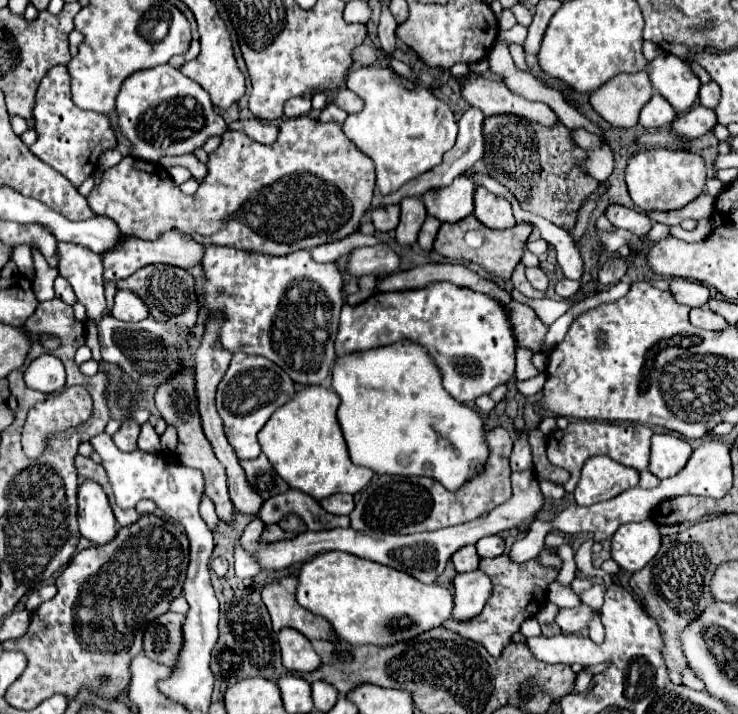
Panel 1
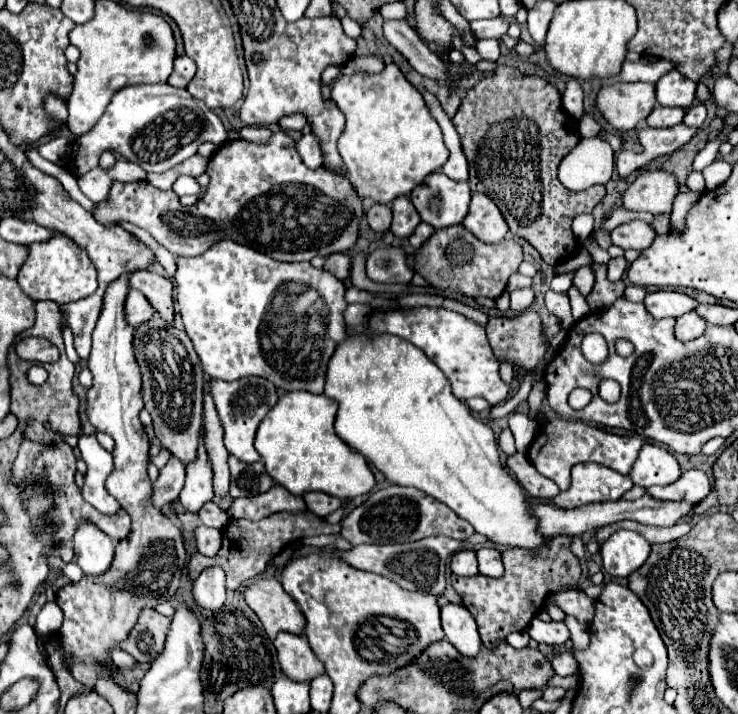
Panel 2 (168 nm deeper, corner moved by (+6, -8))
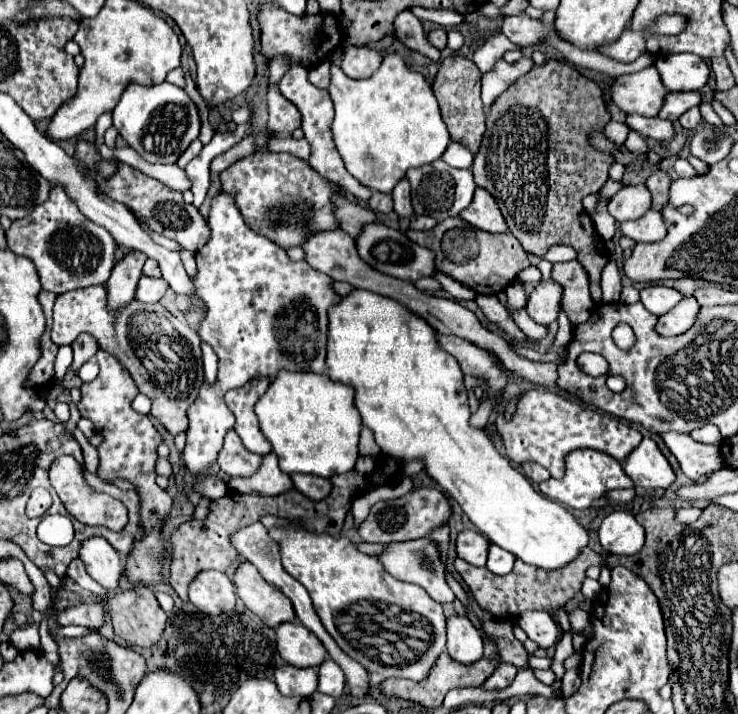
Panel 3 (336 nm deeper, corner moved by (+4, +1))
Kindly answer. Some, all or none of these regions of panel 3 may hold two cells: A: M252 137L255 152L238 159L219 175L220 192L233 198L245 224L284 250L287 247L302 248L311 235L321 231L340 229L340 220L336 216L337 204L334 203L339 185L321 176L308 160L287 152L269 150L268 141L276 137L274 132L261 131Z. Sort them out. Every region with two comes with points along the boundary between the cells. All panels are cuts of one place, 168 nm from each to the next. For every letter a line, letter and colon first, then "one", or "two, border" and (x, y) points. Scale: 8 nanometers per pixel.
A: one

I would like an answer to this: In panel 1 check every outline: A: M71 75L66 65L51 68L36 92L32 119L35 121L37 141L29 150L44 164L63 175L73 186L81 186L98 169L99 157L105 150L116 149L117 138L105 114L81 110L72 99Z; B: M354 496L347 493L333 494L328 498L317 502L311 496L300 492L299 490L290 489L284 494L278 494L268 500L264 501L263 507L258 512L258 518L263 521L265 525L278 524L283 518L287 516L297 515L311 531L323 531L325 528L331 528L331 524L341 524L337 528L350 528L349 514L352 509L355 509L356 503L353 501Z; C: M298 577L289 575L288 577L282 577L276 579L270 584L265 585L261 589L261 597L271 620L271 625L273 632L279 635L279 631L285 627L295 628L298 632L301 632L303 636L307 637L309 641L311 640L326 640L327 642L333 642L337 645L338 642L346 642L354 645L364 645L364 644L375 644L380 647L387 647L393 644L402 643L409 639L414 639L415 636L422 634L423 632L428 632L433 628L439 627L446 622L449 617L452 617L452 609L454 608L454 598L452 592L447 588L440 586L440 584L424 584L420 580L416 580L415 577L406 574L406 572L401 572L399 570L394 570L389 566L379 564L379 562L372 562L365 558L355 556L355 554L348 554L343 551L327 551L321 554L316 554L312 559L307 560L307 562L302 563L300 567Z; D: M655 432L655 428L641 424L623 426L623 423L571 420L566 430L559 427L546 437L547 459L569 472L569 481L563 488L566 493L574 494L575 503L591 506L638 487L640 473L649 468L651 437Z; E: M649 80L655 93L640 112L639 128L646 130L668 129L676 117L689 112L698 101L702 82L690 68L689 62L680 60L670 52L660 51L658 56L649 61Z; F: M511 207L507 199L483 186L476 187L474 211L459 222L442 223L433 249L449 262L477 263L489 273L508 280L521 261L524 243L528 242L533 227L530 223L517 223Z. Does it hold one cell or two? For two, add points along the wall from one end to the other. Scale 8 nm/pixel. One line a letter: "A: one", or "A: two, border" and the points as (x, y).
A: one
B: two, border (319, 502), (331, 514), (347, 516)
C: two, border (298, 577), (295, 599), (306, 609), (320, 614), (330, 624), (335, 632), (333, 641)
D: two, border (639, 473), (635, 469), (612, 459), (607, 454), (591, 456), (582, 465), (573, 493)
E: two, border (655, 92), (671, 106), (676, 116)
F: two, border (472, 212), (480, 221), (491, 228), (505, 228), (518, 223)

